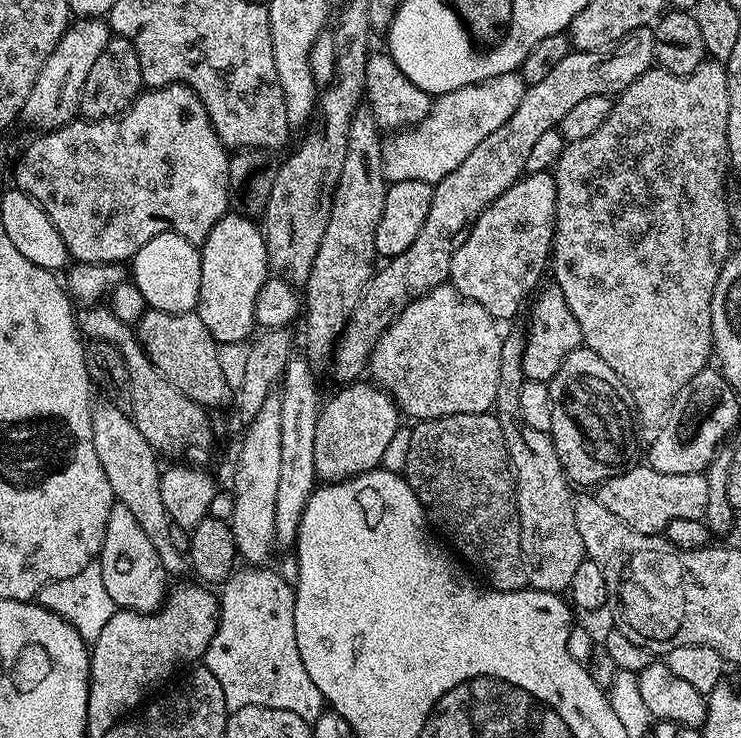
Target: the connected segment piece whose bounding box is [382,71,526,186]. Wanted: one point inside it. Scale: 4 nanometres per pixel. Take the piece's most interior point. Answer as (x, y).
(458, 120)

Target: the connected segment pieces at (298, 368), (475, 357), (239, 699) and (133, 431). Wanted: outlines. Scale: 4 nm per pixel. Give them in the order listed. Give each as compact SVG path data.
M293 354L288 357L284 378L278 384L282 406L282 462L278 477L278 498L274 502L274 534L276 544L288 549L296 543L302 510L306 508L306 502L318 484L314 466L314 426L318 422L322 400L316 397L313 365L303 355L300 356Z
M445 282L439 284L436 288L431 288L424 296L418 297L414 302L410 302L402 310L402 314L398 314L398 318L388 327L378 338L378 342L372 347L372 352L368 355L368 367L366 369L371 383L378 388L383 388L385 392L391 396L396 407L400 409L405 417L413 416L413 421L433 420L434 418L442 418L450 414L478 414L479 412L487 412L496 403L496 391L498 390L498 362L502 354L502 332L499 332L498 321L490 315L482 306L478 306L478 302L468 300L462 293L452 287L451 283Z
M244 566L233 571L232 575L224 581L218 592L218 603L220 605L220 619L216 622L216 633L210 642L210 646L202 657L203 667L209 668L218 678L218 683L222 686L222 694L226 694L226 706L229 710L235 710L242 706L266 706L267 708L277 708L278 710L290 710L298 714L298 718L309 722L315 722L325 711L326 701L324 695L314 686L310 674L306 674L306 666L302 666L302 658L298 654L298 638L294 638L294 606L296 605L296 594L293 585L288 584L280 577L279 571L268 569L268 566Z
M97 403L92 410L92 429L94 430L94 450L98 450L98 462L102 462L102 470L106 470L106 482L110 482L113 497L134 514L138 526L150 538L150 546L158 550L158 558L165 573L172 578L188 570L187 557L176 549L170 539L174 527L172 519L166 514L166 506L162 506L162 486L158 453L155 448L142 438L138 426L131 415L123 407L115 408L112 404Z

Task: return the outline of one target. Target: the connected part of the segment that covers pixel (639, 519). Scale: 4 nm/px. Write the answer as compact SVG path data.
M647 466L629 467L628 471L614 478L605 480L599 485L598 498L610 514L622 518L626 526L630 526L638 534L658 536L663 533L674 518L703 517L706 510L706 498L710 498L710 490L703 472L694 474L662 474Z

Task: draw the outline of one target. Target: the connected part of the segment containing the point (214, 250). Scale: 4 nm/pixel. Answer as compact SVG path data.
M224 215L204 239L200 261L202 286L198 311L202 322L210 326L229 324L233 341L247 341L253 335L252 328L257 327L254 302L258 298L258 290L262 290L270 275L261 225L245 215Z

